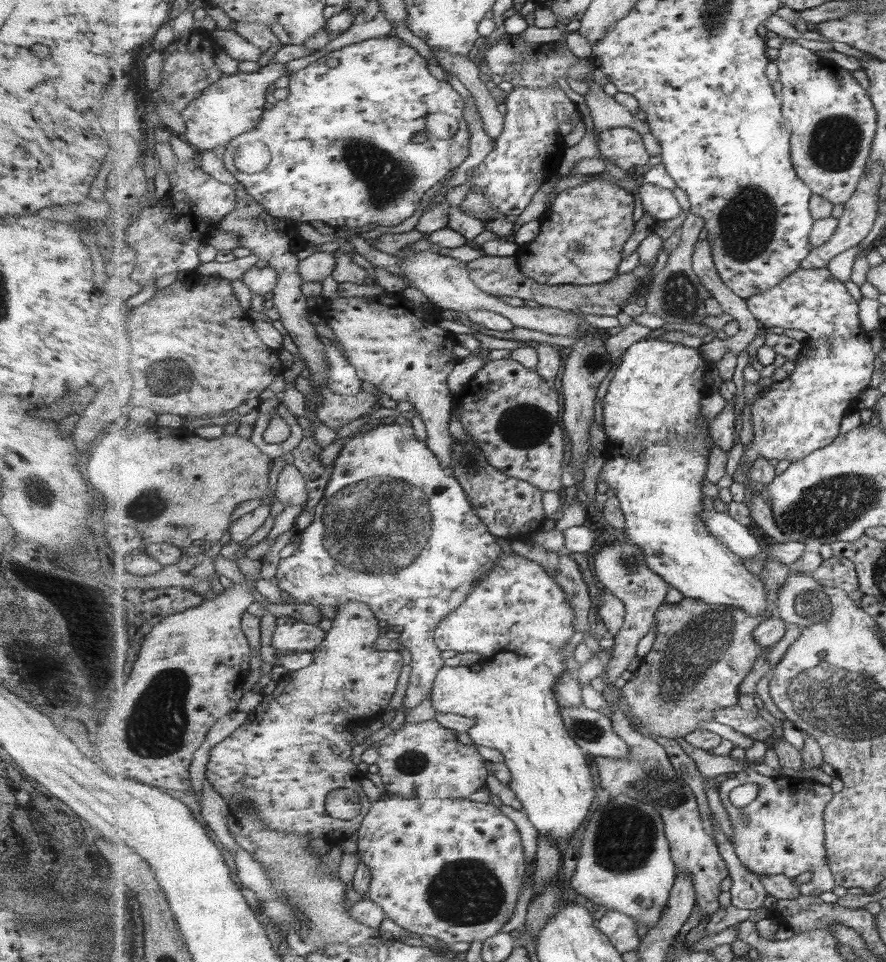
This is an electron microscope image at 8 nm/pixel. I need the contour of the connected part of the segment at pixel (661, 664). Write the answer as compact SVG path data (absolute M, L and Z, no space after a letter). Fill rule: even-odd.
M766 556L767 565L759 578L766 584L768 591L768 611L759 616L749 616L742 608L727 605L707 604L695 597L683 597L678 603L664 602L656 612L657 640L649 654L646 654L635 675L623 684L622 698L630 706L628 717L637 732L649 738L664 736L677 739L680 736L700 730L705 722L716 720L714 715L722 708L735 706L739 702L740 687L748 678L758 659L762 646L755 641L753 632L763 621L776 616L779 589L787 577L794 571L791 564L777 561L775 557Z

